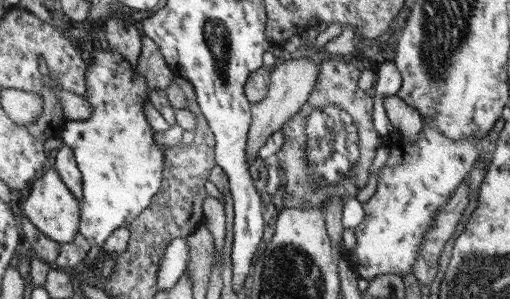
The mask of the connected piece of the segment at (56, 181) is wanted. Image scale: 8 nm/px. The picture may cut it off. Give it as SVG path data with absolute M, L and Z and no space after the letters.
M54 168L46 169L44 175L31 184L28 199L21 205L25 219L54 242L69 243L79 234L80 203Z

